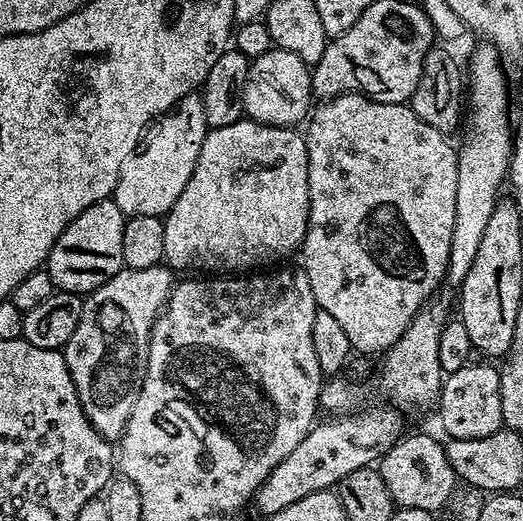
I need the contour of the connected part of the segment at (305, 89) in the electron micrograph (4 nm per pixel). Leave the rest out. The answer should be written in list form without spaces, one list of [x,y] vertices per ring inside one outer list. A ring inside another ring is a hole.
[[[273,46],[248,63],[247,81],[243,91],[246,119],[269,126],[295,128],[308,119],[312,108],[311,68],[304,60],[297,58],[297,54]]]

